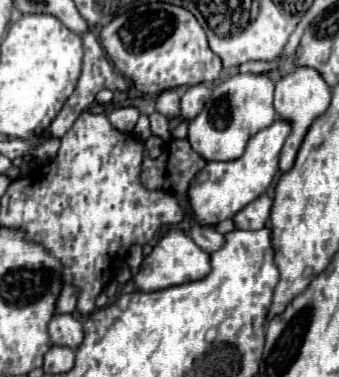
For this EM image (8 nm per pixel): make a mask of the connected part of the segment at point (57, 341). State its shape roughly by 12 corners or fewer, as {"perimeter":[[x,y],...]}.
{"perimeter":[[56,315],[50,325],[54,345],[76,349],[84,327],[76,315]]}

